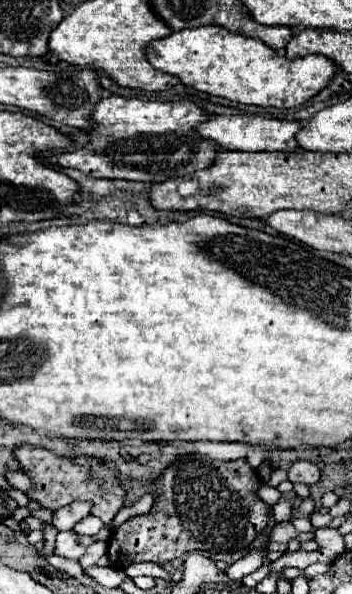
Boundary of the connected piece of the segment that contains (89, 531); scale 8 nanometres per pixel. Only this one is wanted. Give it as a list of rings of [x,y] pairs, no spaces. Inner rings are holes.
[[[88,516],[88,518],[84,518],[80,524],[76,524],[76,530],[74,530],[74,532],[92,536],[92,534],[98,534],[98,530],[100,530],[102,526],[104,526],[104,524],[102,524],[96,516]]]

